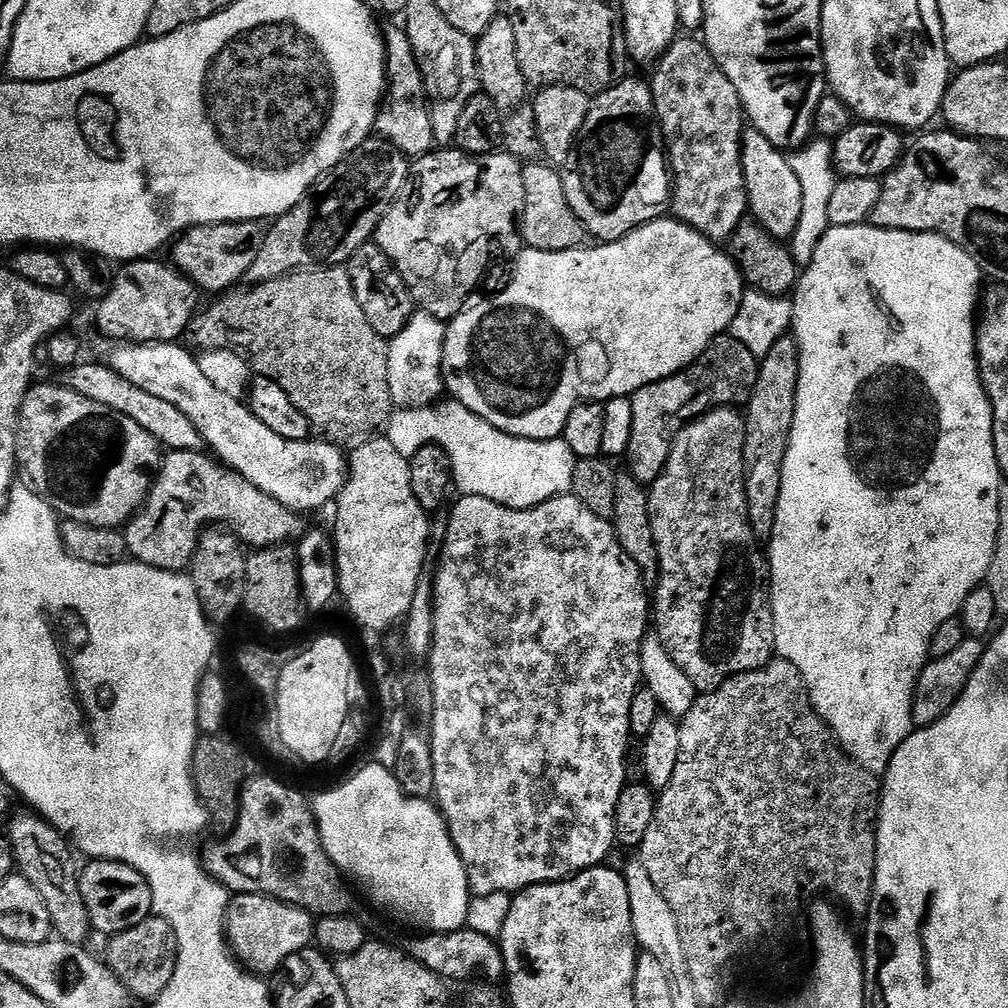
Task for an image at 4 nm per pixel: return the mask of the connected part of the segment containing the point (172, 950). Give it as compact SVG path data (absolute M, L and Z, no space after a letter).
M143 920L138 926L111 937L107 943L106 963L133 997L141 996L152 1002L162 990L166 990L176 965L176 935L166 920Z

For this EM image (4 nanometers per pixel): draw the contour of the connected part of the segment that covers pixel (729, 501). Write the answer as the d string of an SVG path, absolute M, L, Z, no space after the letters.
M713 407L712 411L687 423L670 443L672 449L660 475L652 481L648 493L648 527L652 529L652 541L656 543L656 563L658 577L656 596L654 592L654 632L664 644L664 649L672 653L672 661L691 678L693 684L700 690L717 688L723 680L737 676L743 672L753 672L764 667L774 656L774 641L771 635L760 633L760 612L756 608L748 608L748 596L744 587L748 584L748 543L752 540L752 528L748 525L748 489L746 487L746 465L744 462L744 418L732 408Z

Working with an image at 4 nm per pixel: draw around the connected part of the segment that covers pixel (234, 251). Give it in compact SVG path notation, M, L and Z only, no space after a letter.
M245 222L243 224L213 224L207 228L191 228L189 232L183 233L171 245L170 251L172 251L171 263L175 265L177 269L193 284L201 293L204 292L220 292L216 294L224 294L231 284L236 284L239 280L243 281L248 275L250 266L254 262L256 257L256 250L260 247L260 241L262 239L261 229L253 226L251 223Z

